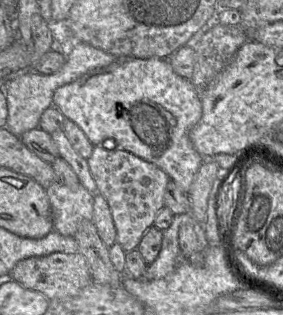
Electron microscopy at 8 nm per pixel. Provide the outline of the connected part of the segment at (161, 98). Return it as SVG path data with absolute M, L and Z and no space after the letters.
M117 57L110 65L94 69L77 80L57 88L53 94L52 106L58 108L64 117L77 124L94 146L100 145L106 140L114 140L118 145L118 149L126 150L150 163L153 163L162 169L171 180L181 187L184 192L189 193L193 179L202 164L202 155L194 148L189 138L190 131L196 126L202 117L202 103L200 92L196 89L191 80L177 75L173 71L168 58L140 59L134 57Z

